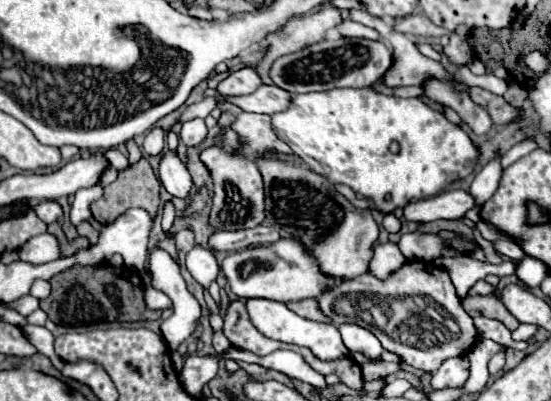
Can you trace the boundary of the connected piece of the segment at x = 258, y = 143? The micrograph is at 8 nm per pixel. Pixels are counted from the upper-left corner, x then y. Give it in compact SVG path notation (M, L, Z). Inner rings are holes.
M241 113L231 127L239 133L241 141L245 141L245 149L243 153L249 159L257 159L257 157L265 157L267 149L277 149L281 153L290 154L290 147L277 137L277 133L273 133L271 127L271 115L263 115L263 113Z

